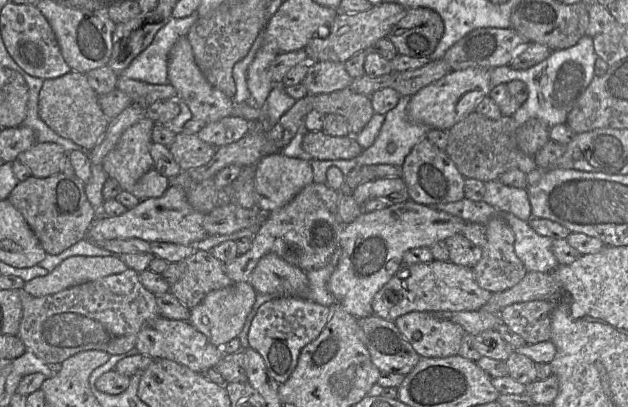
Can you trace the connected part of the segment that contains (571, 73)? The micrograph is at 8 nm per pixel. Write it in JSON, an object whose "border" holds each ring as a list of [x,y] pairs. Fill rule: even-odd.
{"border":[[[584,36],[576,45],[553,51],[547,59],[529,69],[516,70],[510,65],[493,68],[490,72],[490,90],[499,84],[507,84],[513,80],[524,82],[528,88],[528,99],[513,115],[517,127],[529,119],[536,118],[552,128],[566,123],[569,112],[595,77],[594,64],[597,58],[593,38]]]}

